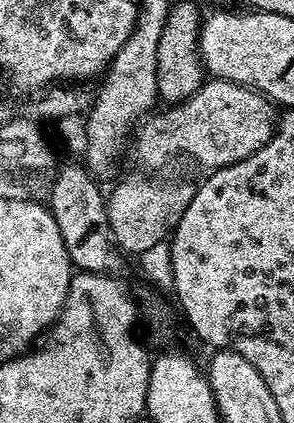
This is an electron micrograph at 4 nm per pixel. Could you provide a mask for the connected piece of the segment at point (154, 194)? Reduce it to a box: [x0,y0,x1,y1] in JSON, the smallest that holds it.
[105,175,195,257]

